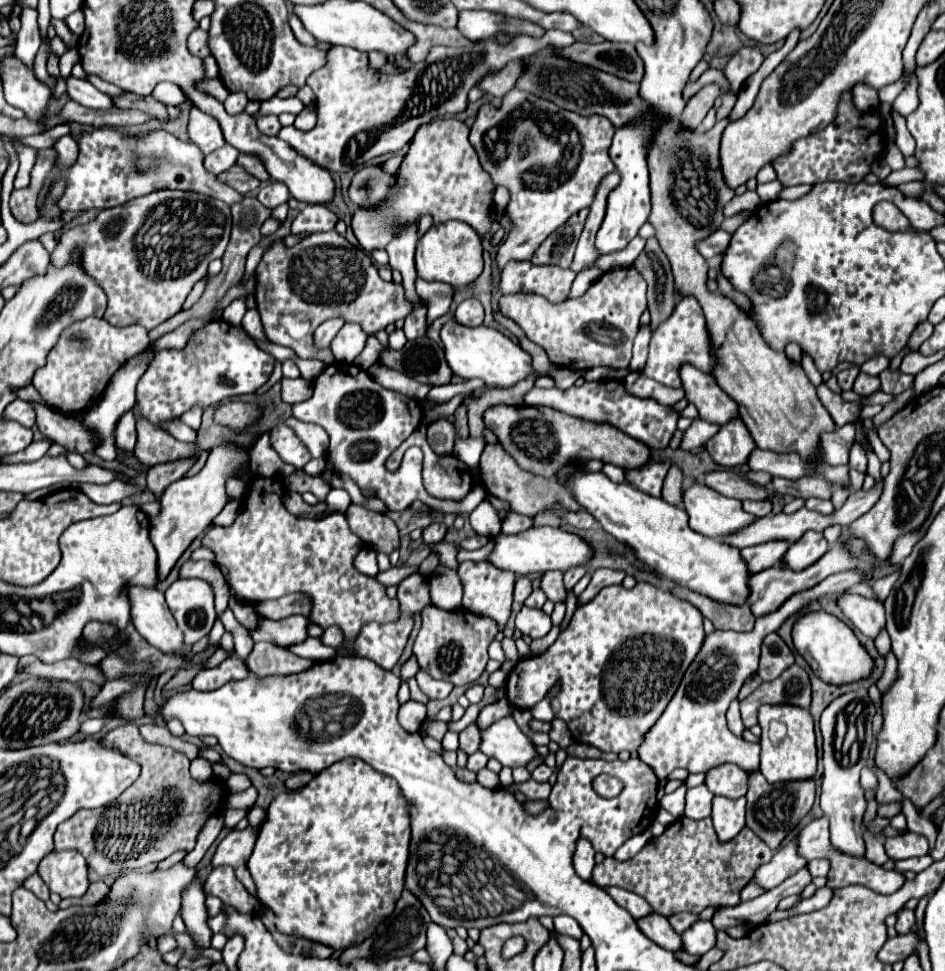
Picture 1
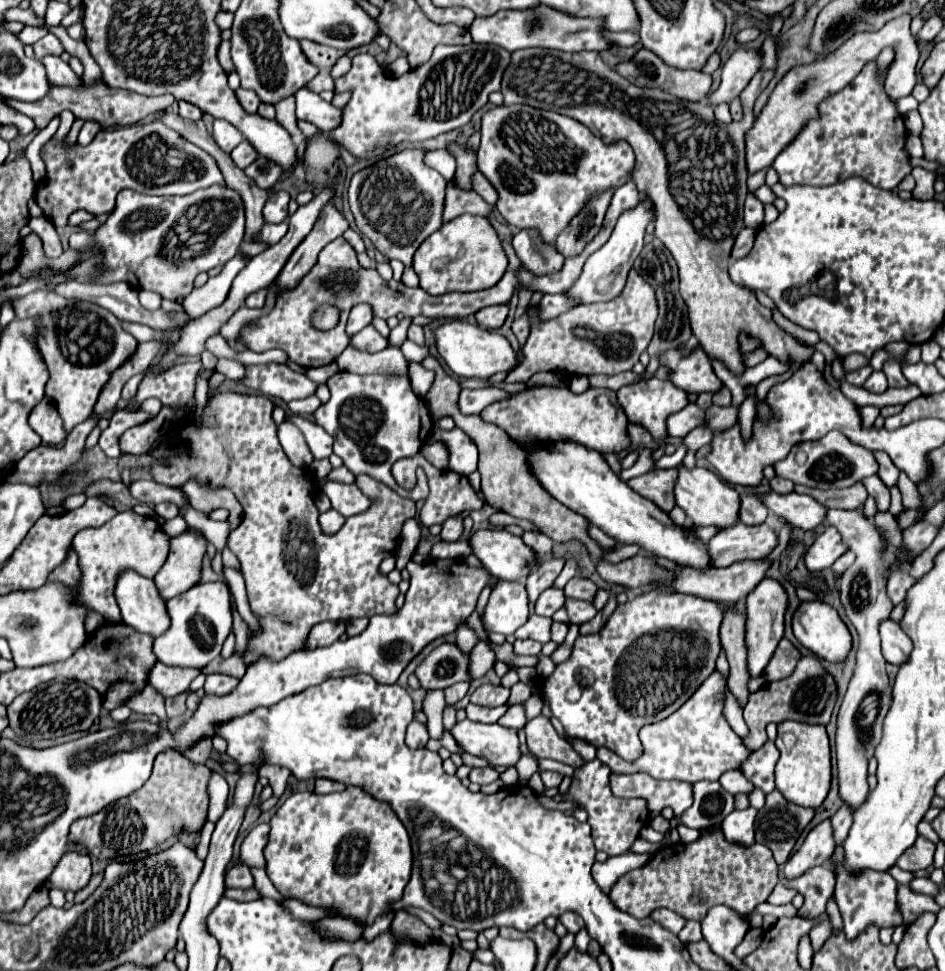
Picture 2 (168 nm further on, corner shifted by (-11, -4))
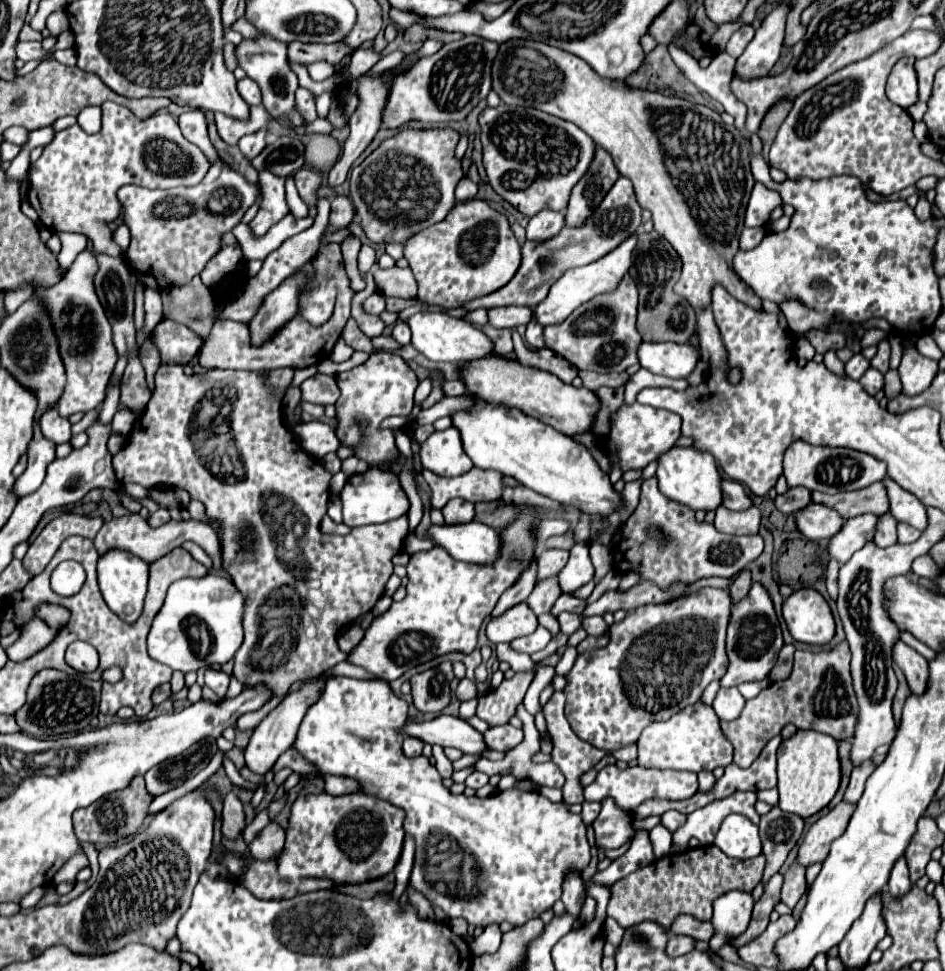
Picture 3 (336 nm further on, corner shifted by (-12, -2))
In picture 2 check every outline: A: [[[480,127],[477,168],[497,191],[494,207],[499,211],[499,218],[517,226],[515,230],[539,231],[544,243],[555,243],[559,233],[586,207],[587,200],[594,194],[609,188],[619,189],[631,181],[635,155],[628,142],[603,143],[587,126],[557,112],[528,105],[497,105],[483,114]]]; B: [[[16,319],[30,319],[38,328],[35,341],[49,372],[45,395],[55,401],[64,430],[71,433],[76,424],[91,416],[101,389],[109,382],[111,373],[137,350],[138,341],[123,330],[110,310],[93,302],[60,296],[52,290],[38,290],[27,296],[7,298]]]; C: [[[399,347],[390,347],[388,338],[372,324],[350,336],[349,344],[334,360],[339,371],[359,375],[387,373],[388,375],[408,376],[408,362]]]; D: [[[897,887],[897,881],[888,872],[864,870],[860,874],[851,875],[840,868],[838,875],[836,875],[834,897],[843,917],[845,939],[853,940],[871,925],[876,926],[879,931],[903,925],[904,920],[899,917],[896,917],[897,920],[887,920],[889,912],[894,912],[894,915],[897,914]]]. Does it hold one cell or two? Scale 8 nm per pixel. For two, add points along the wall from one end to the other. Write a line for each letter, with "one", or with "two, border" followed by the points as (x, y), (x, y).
A: one
B: one
C: two, border (348, 344), (367, 352), (375, 352), (388, 347)
D: one

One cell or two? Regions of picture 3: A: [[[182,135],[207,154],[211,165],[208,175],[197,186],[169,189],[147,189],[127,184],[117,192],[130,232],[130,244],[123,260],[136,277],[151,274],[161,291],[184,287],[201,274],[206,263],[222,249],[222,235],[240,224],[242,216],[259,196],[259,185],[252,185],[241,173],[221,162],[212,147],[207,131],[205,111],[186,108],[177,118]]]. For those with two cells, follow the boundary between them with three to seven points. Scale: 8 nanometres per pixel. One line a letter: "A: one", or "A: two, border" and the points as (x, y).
A: one

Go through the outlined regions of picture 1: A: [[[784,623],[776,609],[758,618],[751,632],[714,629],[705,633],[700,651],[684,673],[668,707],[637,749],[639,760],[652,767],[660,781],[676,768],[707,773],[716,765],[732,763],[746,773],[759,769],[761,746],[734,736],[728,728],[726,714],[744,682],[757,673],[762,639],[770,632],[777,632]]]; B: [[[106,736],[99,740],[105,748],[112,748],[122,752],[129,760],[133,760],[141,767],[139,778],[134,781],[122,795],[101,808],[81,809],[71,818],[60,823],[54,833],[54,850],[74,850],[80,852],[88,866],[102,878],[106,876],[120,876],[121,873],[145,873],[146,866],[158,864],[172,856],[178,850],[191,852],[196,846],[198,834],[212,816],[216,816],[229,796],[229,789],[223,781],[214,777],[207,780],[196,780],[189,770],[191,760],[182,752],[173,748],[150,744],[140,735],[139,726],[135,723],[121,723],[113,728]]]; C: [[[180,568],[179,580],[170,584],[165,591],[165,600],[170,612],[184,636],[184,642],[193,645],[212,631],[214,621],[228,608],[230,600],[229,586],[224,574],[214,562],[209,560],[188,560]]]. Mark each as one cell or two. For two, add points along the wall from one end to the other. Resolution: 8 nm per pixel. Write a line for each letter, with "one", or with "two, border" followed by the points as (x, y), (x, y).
A: one
B: one
C: two, border (180, 579), (203, 579), (211, 587), (214, 609), (218, 615)

